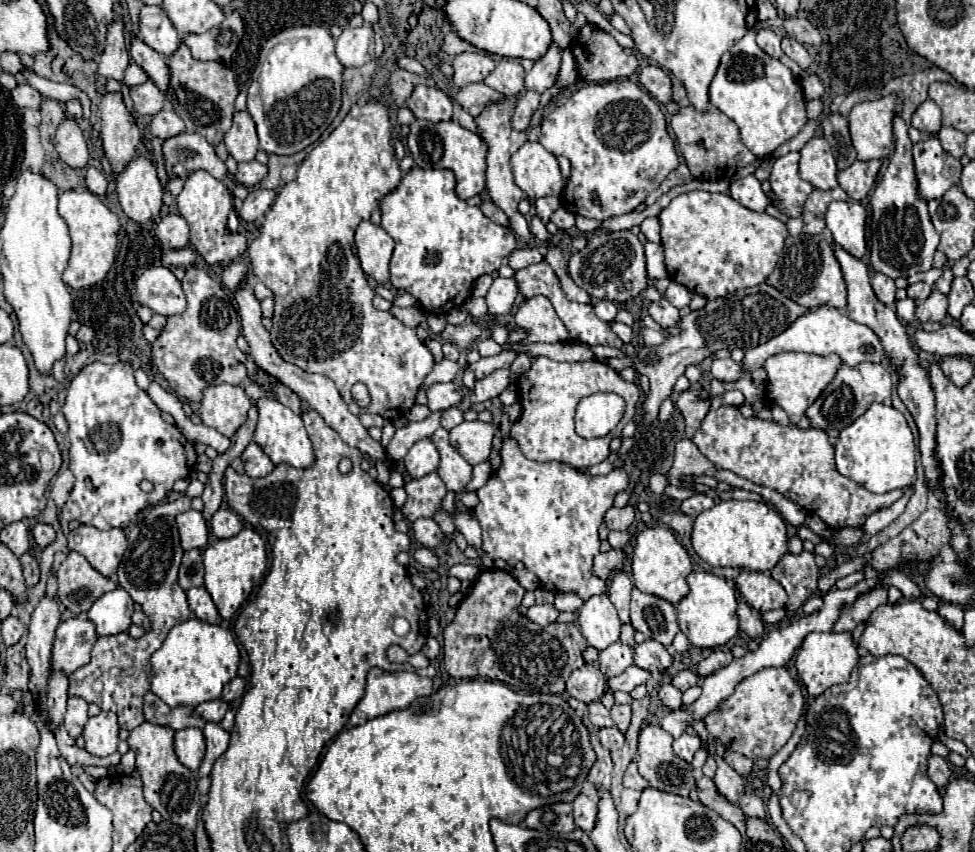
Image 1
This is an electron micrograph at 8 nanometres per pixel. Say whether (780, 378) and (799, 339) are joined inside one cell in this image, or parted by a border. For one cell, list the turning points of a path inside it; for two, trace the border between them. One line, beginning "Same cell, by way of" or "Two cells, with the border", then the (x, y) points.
Two cells, with the border (763, 367), (763, 364), (771, 356), (787, 352), (806, 352), (818, 354), (819, 356), (835, 353), (841, 357), (842, 363)

